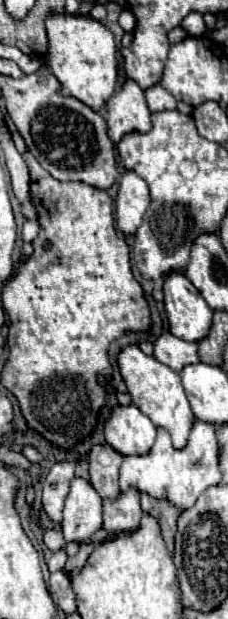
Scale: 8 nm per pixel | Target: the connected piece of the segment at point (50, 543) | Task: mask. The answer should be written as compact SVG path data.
M45 531L43 541L51 551L59 551L59 549L65 547L65 539L63 539L61 531Z

